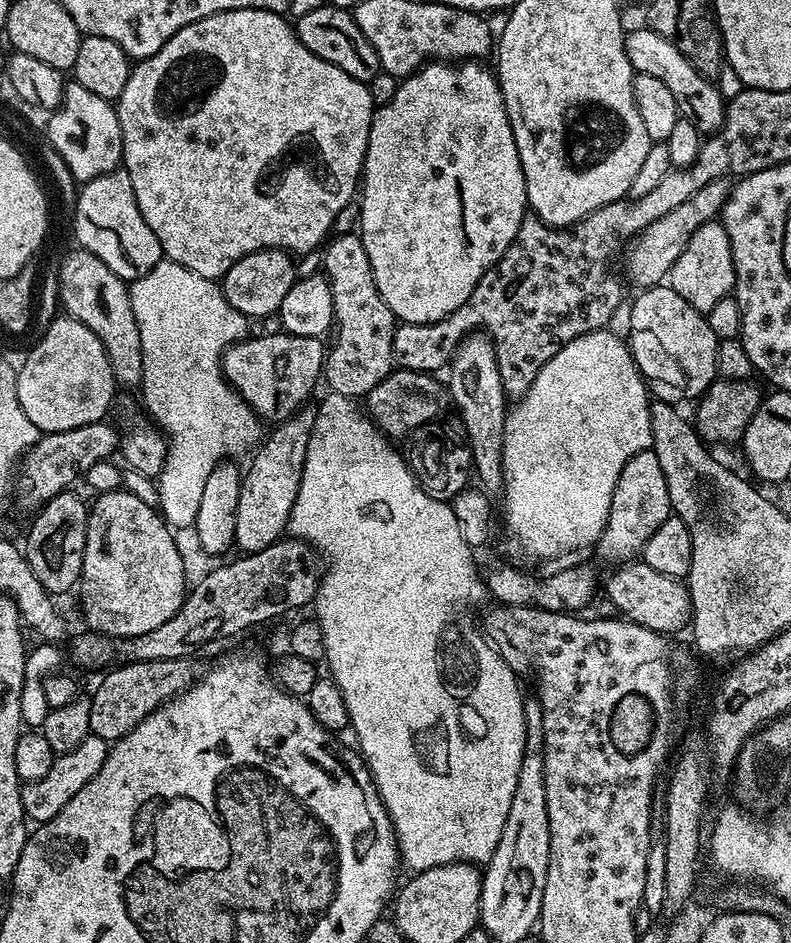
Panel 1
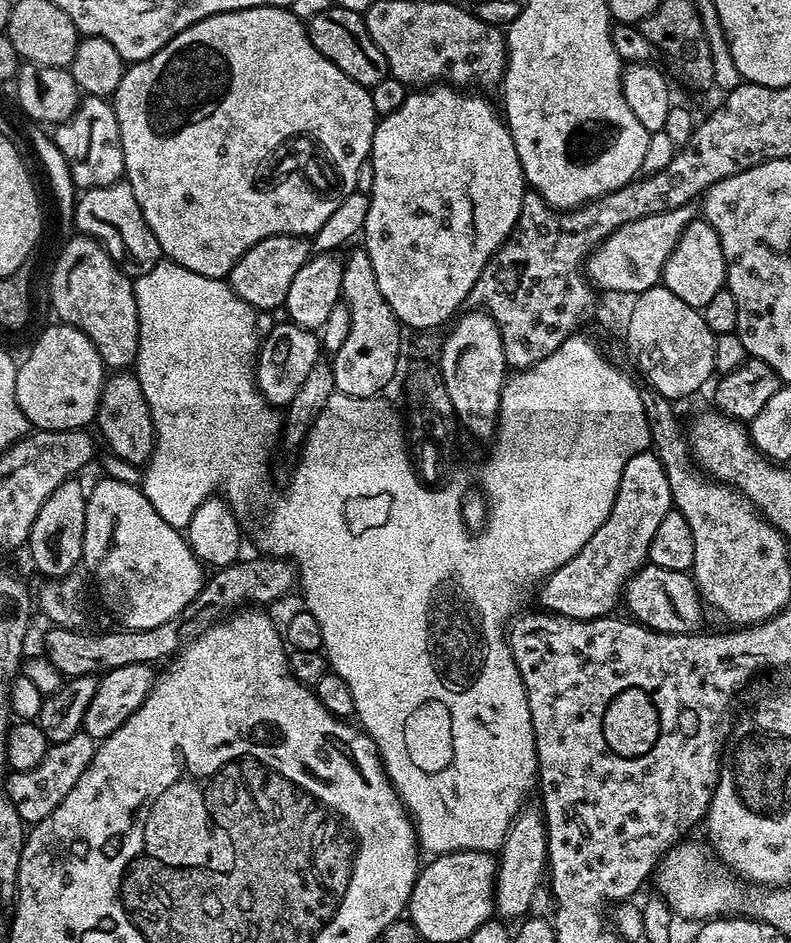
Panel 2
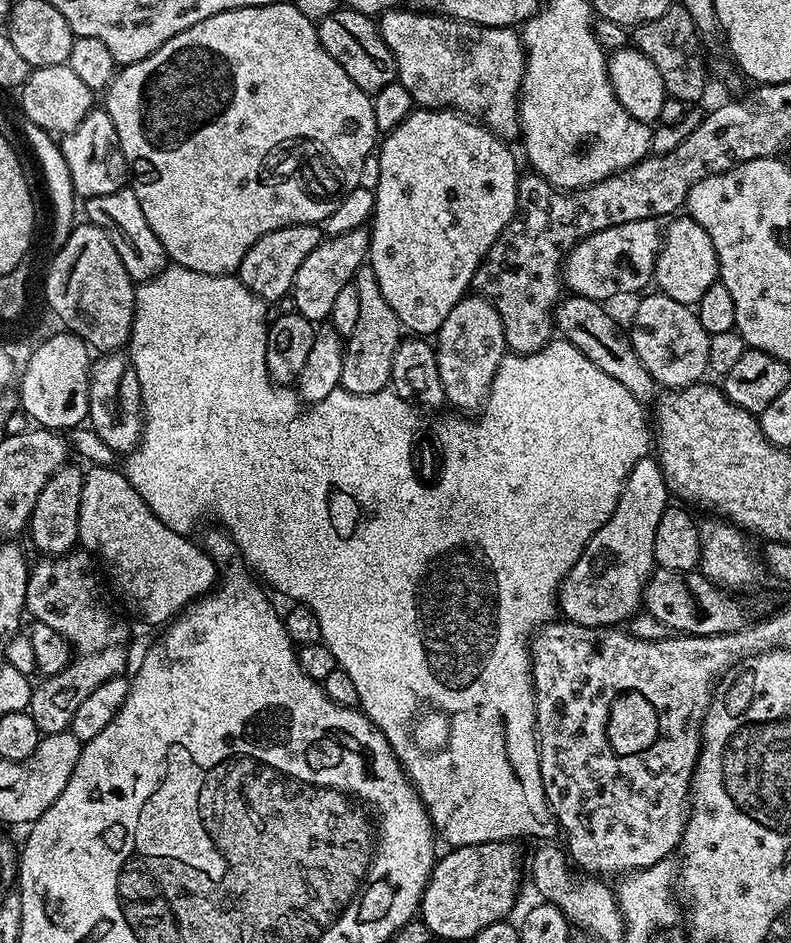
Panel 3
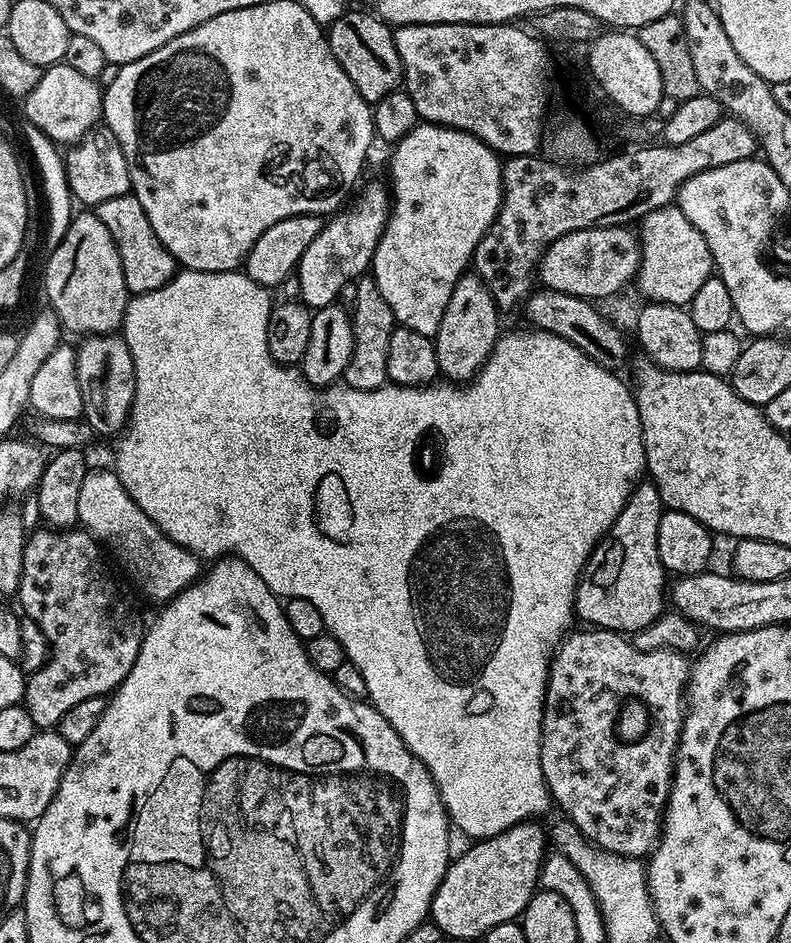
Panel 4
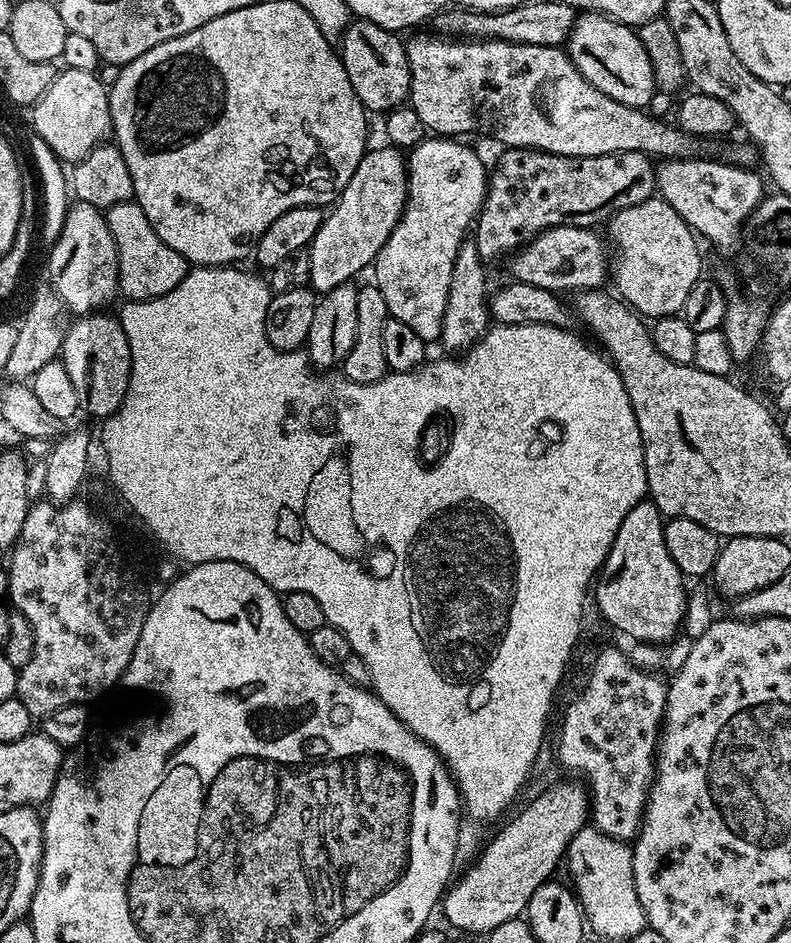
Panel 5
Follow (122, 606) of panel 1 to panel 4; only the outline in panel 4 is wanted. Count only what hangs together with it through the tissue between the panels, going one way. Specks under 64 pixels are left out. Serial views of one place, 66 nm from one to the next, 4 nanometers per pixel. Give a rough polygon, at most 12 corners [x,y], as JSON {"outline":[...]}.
{"outline":[[93,467],[78,524],[116,548],[136,584],[167,602],[202,575],[126,494]]}

